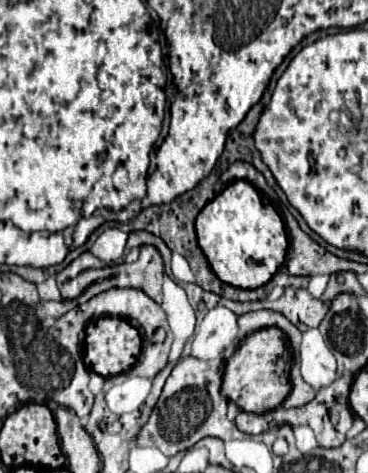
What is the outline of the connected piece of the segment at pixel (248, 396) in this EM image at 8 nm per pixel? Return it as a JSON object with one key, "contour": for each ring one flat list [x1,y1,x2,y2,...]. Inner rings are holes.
{"contour":[[265,327,245,337,233,357,225,363,223,397,249,413,267,413,279,407,291,391,291,355,285,333,279,327]]}

